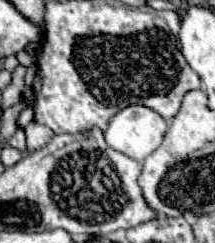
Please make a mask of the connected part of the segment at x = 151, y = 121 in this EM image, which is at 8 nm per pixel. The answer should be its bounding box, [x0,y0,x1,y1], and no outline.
[106,106,168,162]

